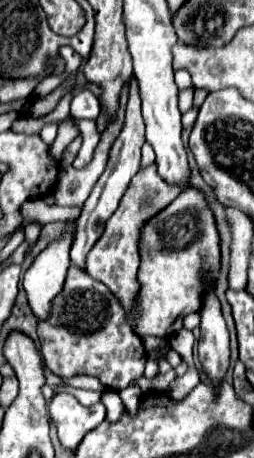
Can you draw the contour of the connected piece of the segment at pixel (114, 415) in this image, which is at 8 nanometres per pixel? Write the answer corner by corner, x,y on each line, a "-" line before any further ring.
106,389
104,390
101,402
106,407
106,419
108,421
118,421
120,419
120,415
122,415
122,411
124,411
124,403
122,403
122,399
114,393
114,391

